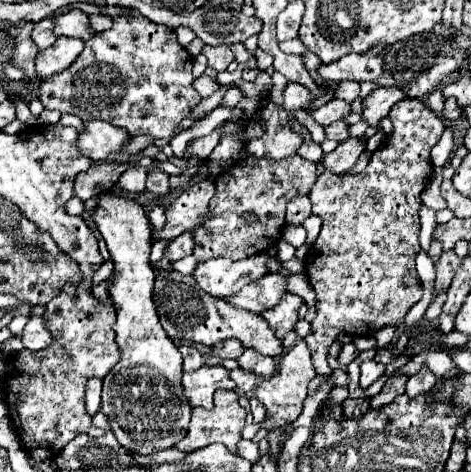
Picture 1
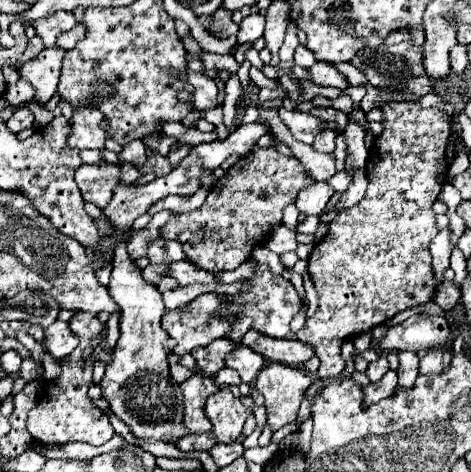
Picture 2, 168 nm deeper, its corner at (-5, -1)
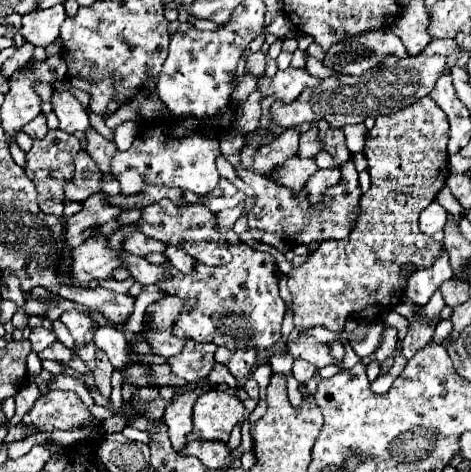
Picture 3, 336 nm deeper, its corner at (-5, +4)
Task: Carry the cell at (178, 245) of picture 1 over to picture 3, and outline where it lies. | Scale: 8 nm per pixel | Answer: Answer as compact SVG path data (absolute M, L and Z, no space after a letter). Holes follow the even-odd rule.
M130 232L130 234L124 234L124 242L122 242L122 248L130 254L136 254L136 256L146 256L150 252L164 252L166 250L166 244L158 242L158 240L152 240L152 238L146 238L142 232Z

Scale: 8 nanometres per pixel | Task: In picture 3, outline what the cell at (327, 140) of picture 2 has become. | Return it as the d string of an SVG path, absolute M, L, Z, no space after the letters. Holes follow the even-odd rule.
M312 124L308 132L300 134L300 142L298 142L298 152L296 152L296 156L300 156L300 158L312 158L312 156L316 156L320 150L322 150L322 148L320 148L320 144L318 144L318 130L316 130L316 126Z

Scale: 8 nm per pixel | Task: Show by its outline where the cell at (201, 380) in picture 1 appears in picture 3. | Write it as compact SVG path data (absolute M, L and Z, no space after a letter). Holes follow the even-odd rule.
M204 380L194 392L178 396L178 398L172 402L172 406L166 408L164 420L166 420L166 424L168 424L168 436L170 436L172 448L174 448L176 452L180 452L180 450L186 446L186 434L192 430L192 406L194 406L194 400L196 400L202 392L208 392L208 390L210 390L208 380Z

